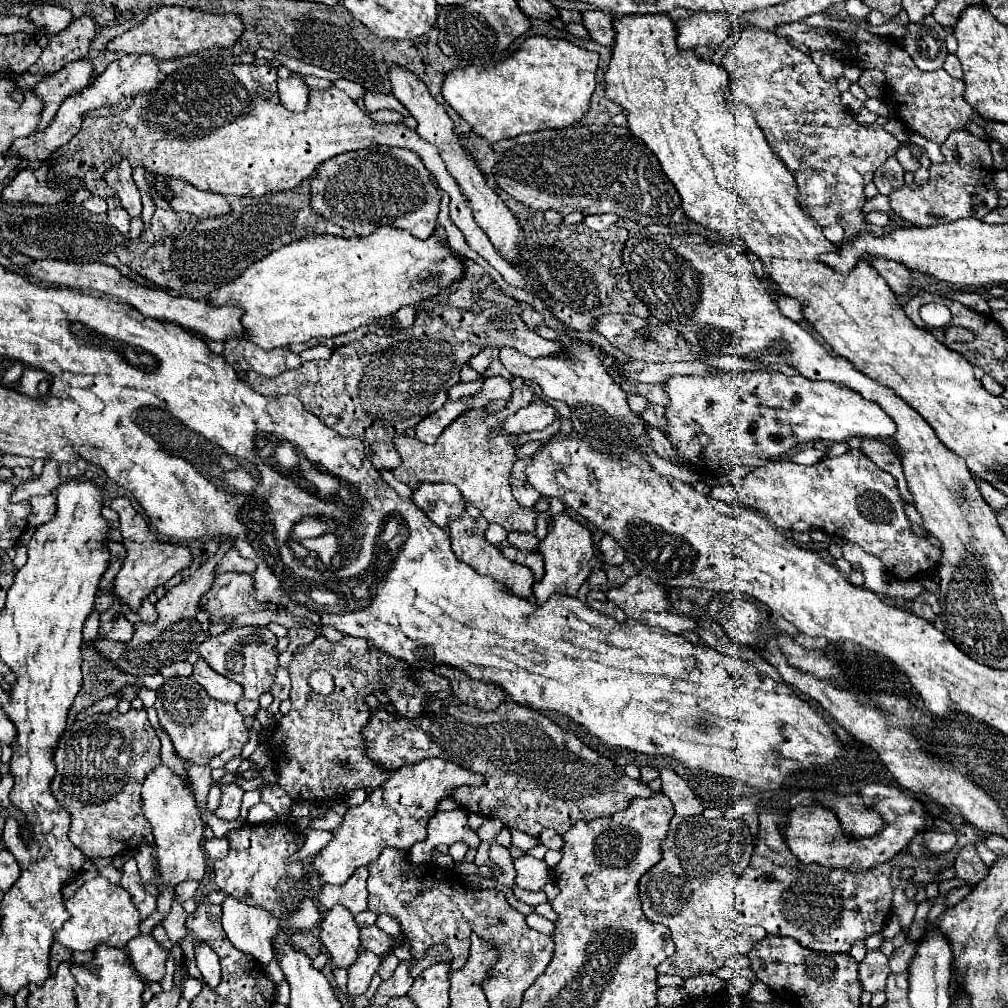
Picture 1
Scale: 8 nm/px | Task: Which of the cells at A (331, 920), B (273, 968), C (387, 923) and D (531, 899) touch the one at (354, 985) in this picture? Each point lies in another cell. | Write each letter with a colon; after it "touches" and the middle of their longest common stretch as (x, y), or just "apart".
A: touches (353, 962)
B: apart
C: apart
D: apart

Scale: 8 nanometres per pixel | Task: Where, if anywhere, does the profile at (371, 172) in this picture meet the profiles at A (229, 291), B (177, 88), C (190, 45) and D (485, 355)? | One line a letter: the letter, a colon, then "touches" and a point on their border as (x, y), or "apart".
A: touches (398, 228)
B: touches (388, 146)
C: apart
D: apart

